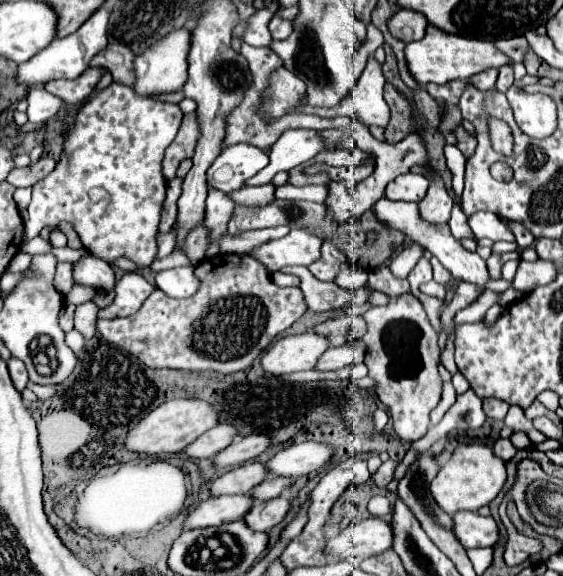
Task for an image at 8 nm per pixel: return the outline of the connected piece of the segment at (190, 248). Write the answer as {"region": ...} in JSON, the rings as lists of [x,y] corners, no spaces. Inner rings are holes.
{"region":[[[199,225],[189,233],[185,241],[185,253],[189,255],[191,263],[197,265],[201,263],[201,259],[205,259],[205,249],[207,249],[207,231],[203,225]]]}

